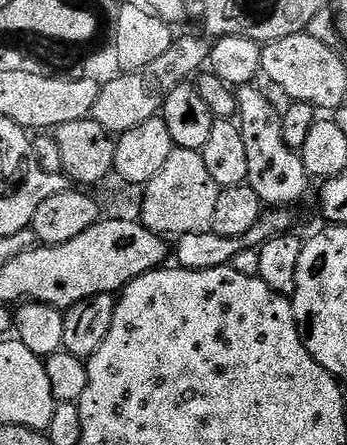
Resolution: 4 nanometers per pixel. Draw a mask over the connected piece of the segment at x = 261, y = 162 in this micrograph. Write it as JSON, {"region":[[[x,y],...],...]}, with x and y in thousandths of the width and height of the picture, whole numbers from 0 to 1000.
{"region":[[[738,193],[683,196],[677,267],[692,281],[697,319],[709,328],[718,357],[712,404],[744,445],[778,467],[830,467],[865,452],[888,431],[893,398],[862,344],[824,328],[813,310],[813,252],[784,236],[784,225]]]}

